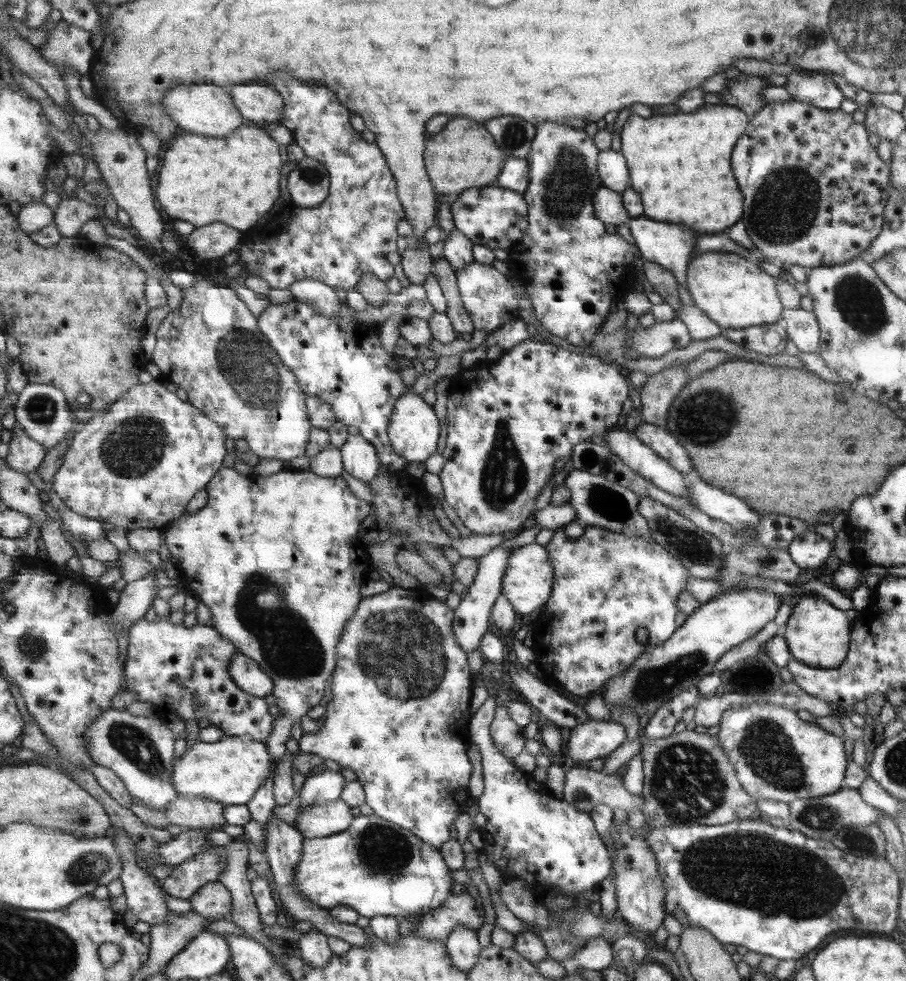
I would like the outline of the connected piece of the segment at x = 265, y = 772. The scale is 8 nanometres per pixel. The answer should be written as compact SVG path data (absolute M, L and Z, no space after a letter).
M224 735L218 742L196 741L181 752L182 756L174 764L173 784L175 784L175 790L179 796L185 798L206 798L218 801L224 806L244 806L253 800L253 796L266 784L268 776L272 776L272 772L274 772L274 761L272 761L268 745L248 737Z

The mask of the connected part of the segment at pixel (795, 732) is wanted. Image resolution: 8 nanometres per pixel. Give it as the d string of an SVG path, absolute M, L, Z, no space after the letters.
M768 702L744 705L731 707L725 713L717 736L721 748L725 749L730 763L736 768L741 785L754 801L774 800L789 805L798 798L817 798L834 794L840 790L848 760L844 752L844 742L838 736L828 734L826 730L818 728L816 723L800 720L792 709Z

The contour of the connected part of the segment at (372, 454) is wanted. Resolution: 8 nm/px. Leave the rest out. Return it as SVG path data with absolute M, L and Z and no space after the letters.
M350 435L342 446L341 455L343 470L363 480L364 484L370 483L378 475L381 461L377 449L362 435Z

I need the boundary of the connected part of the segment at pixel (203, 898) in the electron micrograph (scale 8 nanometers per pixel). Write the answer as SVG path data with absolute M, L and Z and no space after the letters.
M220 881L207 882L192 895L189 902L192 911L212 917L212 920L224 919L226 913L233 911L230 892Z

